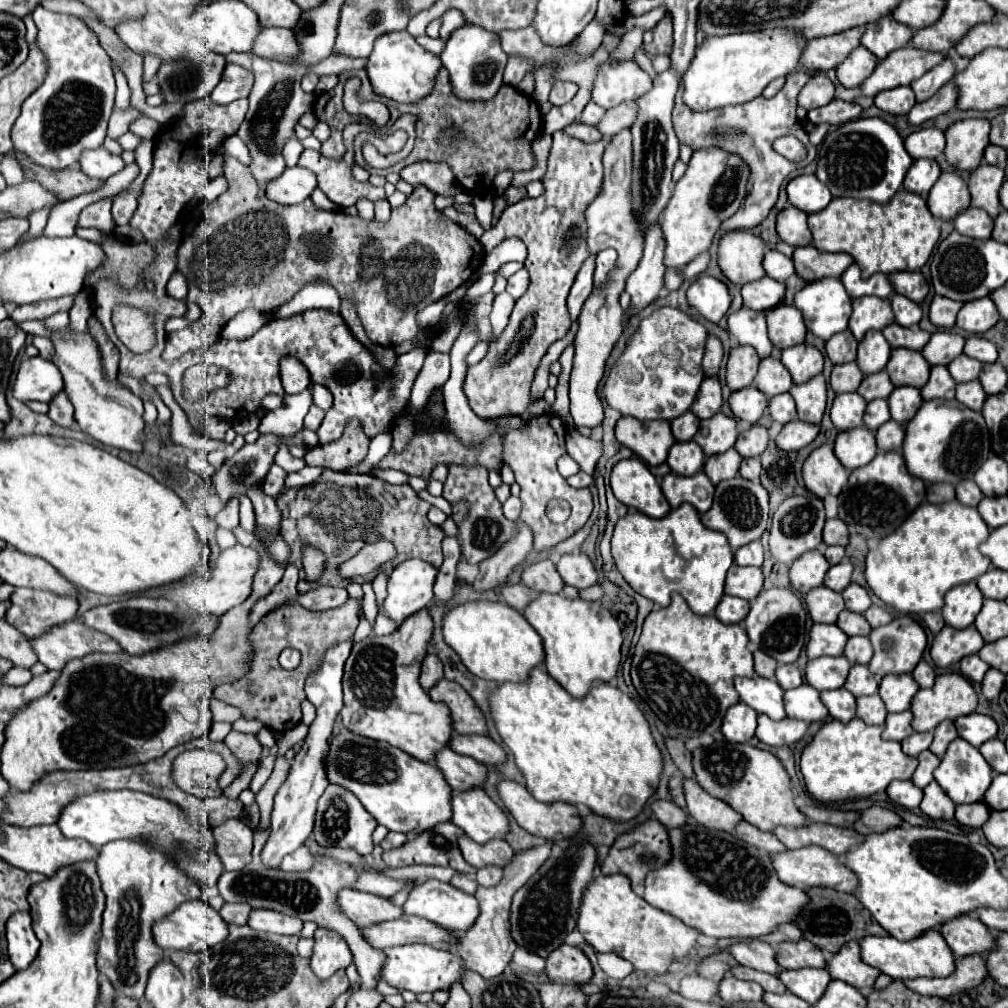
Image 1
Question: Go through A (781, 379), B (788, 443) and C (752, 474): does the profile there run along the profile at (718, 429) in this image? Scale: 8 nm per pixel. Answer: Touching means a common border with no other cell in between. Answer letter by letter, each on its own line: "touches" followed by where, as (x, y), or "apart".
A: apart
B: apart
C: apart

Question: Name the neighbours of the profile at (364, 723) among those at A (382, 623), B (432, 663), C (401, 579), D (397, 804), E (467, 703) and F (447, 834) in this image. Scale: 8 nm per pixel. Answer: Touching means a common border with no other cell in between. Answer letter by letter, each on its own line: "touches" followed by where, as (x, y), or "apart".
A: touches (386, 634)
B: touches (419, 671)
C: touches (411, 615)
D: touches (389, 744)
E: touches (446, 705)
F: apart

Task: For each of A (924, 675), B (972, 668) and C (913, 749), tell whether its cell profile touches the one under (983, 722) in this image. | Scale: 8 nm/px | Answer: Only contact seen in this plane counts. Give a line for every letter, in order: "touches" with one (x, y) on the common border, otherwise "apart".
A: apart
B: apart
C: apart

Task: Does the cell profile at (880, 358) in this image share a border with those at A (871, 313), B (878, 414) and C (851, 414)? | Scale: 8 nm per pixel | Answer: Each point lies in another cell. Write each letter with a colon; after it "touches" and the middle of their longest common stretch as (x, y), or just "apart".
A: touches (869, 330)
B: apart
C: apart

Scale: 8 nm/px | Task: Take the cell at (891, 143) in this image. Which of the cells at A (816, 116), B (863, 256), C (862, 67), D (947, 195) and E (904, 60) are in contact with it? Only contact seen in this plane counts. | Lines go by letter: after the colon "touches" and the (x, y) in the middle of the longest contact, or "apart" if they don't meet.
A: touches (846, 121)
B: touches (867, 198)
C: apart
D: apart
E: apart

